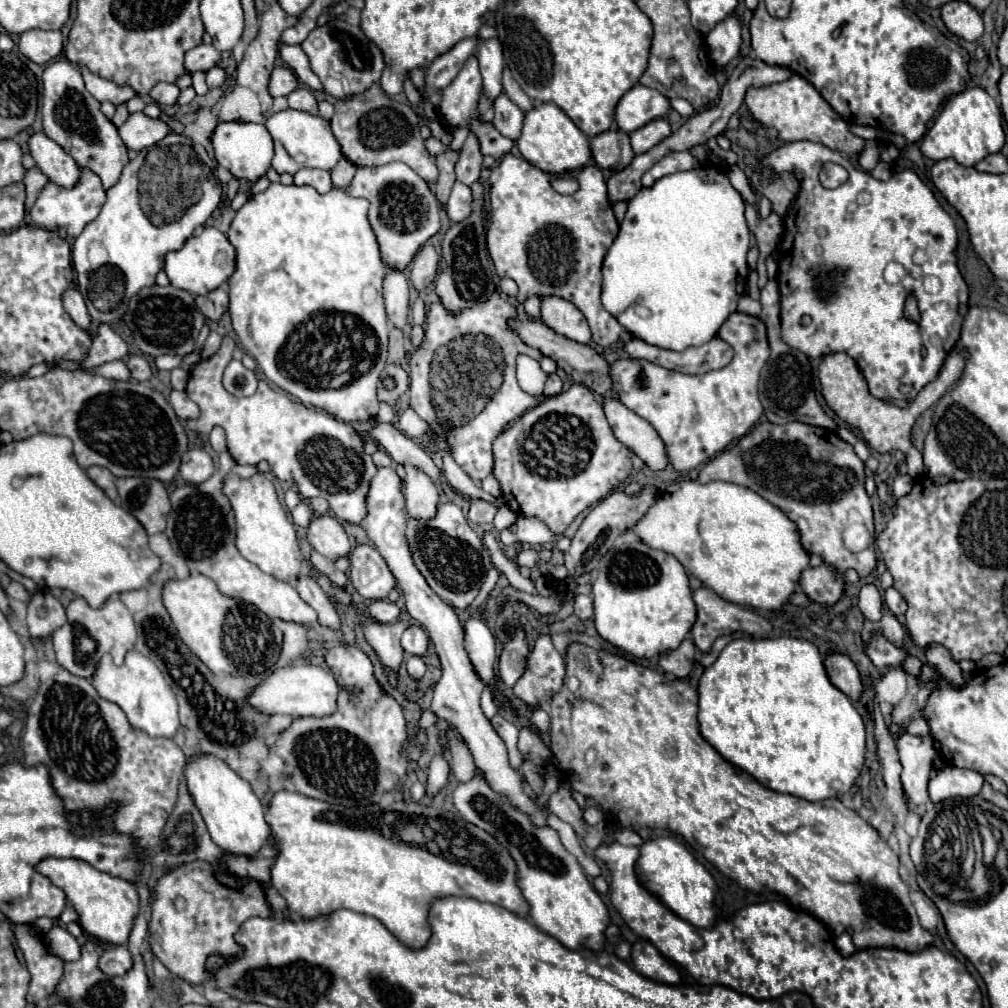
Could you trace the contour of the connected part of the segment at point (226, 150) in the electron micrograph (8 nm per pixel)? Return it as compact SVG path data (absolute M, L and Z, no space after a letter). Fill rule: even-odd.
M219 122L211 134L211 144L215 150L215 160L219 166L227 168L235 178L255 182L271 166L273 140L263 124L253 122Z

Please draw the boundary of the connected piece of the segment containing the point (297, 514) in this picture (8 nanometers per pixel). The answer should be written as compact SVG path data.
M301 500L301 502L295 506L295 510L291 512L291 516L293 516L293 522L295 522L297 526L303 526L303 528L305 528L305 526L309 526L313 512L311 512L309 504L307 504L305 500Z

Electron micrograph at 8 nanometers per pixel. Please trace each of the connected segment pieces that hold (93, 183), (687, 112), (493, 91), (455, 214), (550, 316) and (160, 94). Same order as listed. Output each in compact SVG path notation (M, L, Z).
M79 166L79 172L83 172L83 180L79 180L79 184L75 184L75 188L59 188L59 184L51 184L51 180L45 184L45 188L39 192L35 206L29 212L33 224L47 228L47 230L63 226L67 230L67 234L75 238L83 232L83 228L91 220L97 218L97 214L105 202L105 188L103 188L99 176L95 176L95 172L91 172L89 168Z
M677 98L677 100L671 100L671 106L683 116L683 118L691 118L691 116L695 116L697 112L695 112L695 108L687 102L687 100L681 100L681 98Z
M489 38L477 44L477 60L483 76L483 90L489 100L501 94L501 72L503 72L503 50L497 38Z
M461 182L453 184L451 196L445 204L445 212L447 212L451 222L461 222L469 216L469 212L471 212L471 190L469 190L469 186L465 186Z
M541 296L541 320L561 336L587 344L591 330L585 316L567 300L559 296Z
M159 82L159 84L155 84L155 88L151 88L149 98L151 98L153 102L157 102L157 104L167 104L167 106L171 106L171 104L175 104L179 92L181 92L181 90L179 90L175 84Z

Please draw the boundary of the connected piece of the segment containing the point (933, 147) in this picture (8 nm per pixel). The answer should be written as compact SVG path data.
M969 86L965 92L955 94L953 98L947 100L941 114L937 116L929 132L923 136L921 152L923 156L935 162L953 158L963 166L975 166L985 156L999 152L1003 144L1005 144L1005 132L1003 132L1001 108L983 88Z

